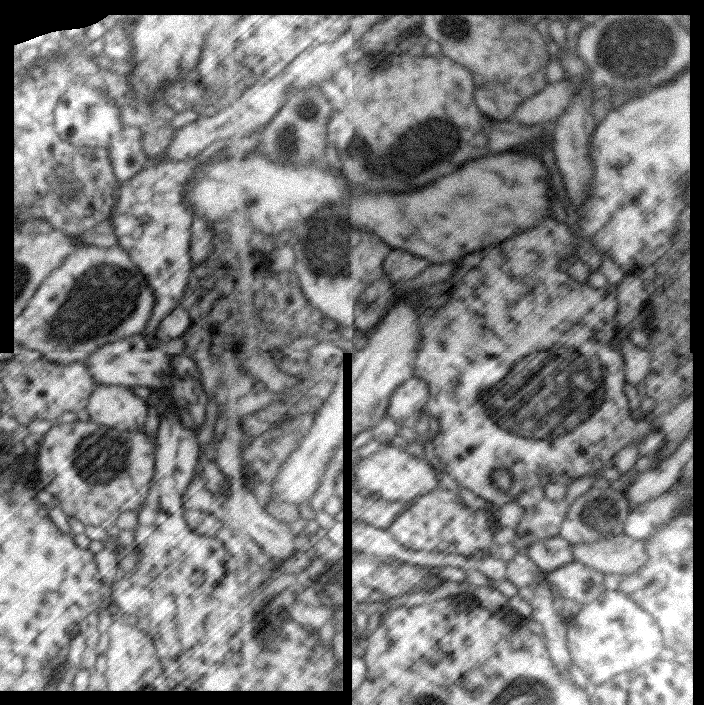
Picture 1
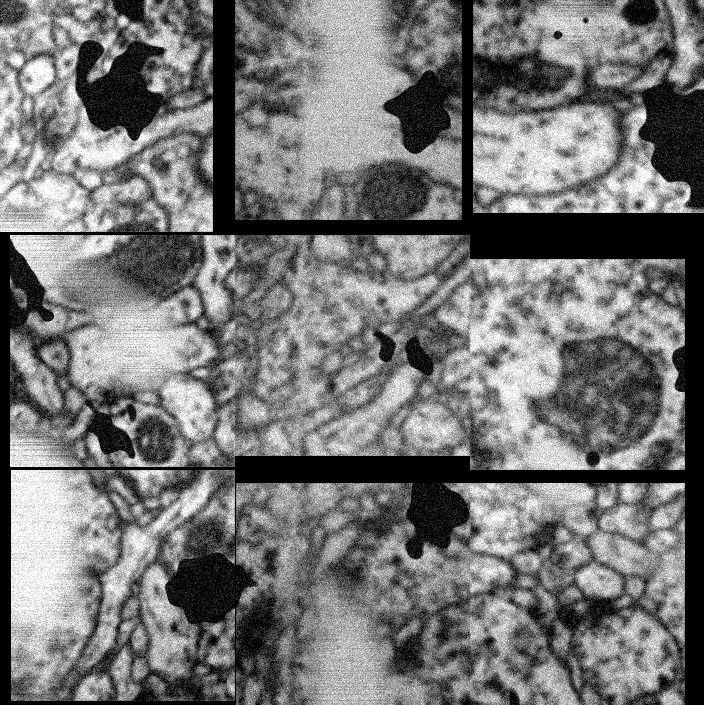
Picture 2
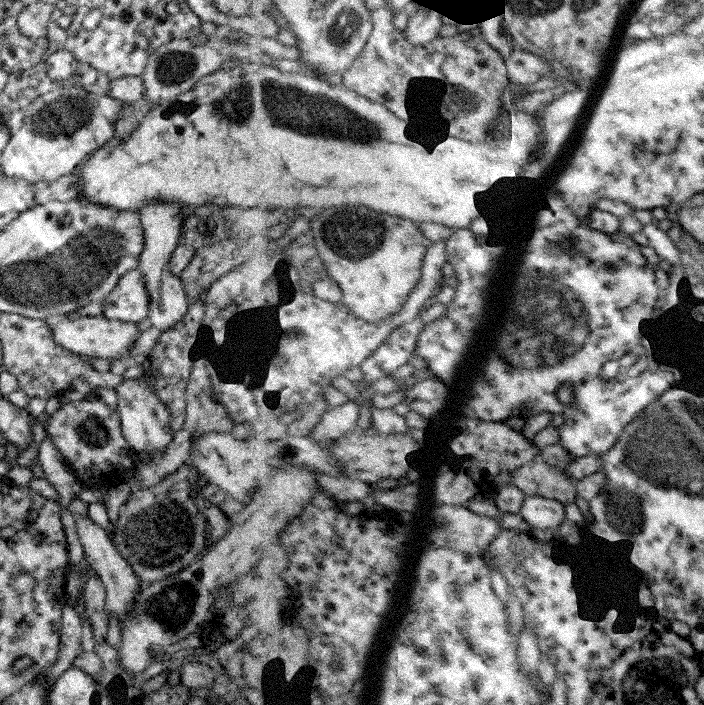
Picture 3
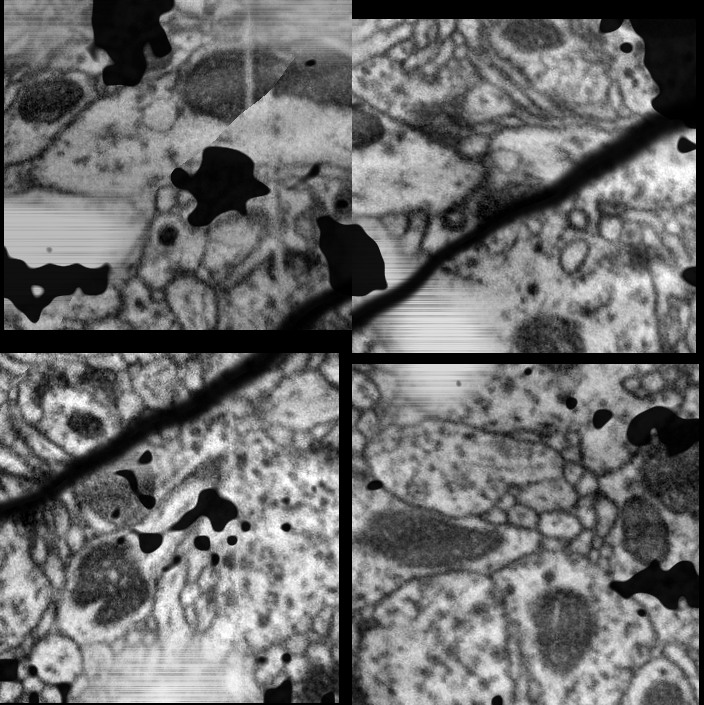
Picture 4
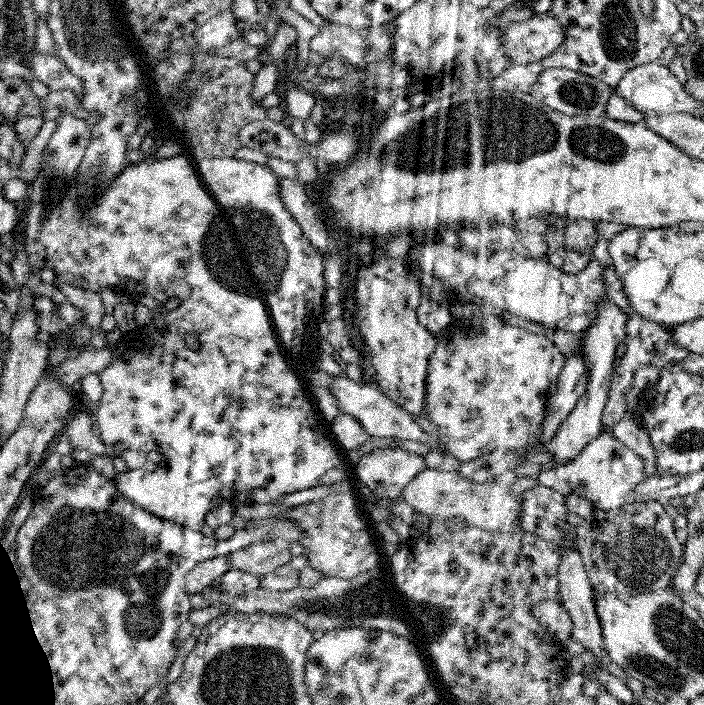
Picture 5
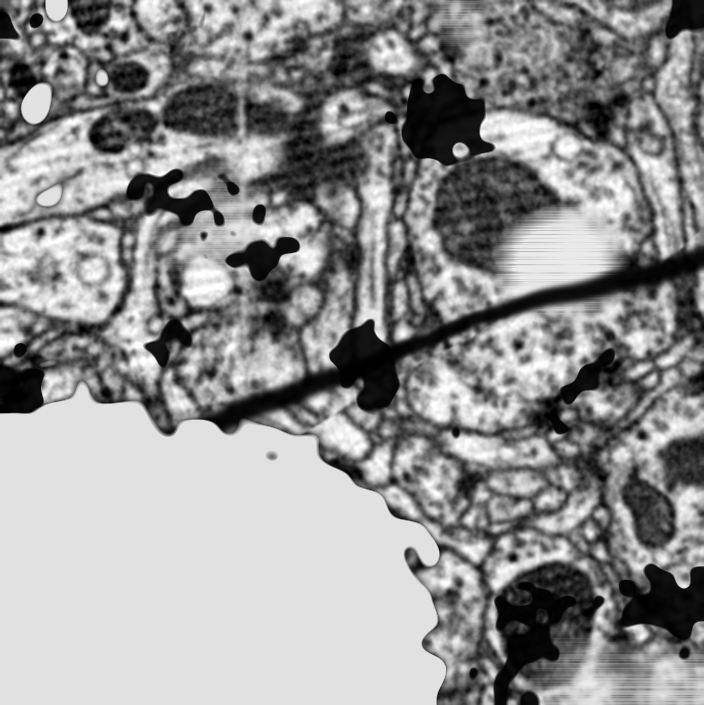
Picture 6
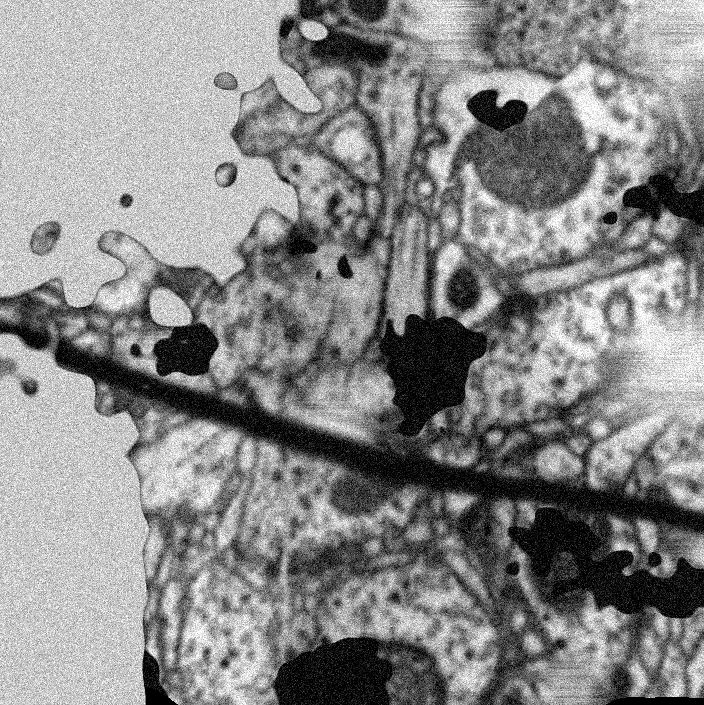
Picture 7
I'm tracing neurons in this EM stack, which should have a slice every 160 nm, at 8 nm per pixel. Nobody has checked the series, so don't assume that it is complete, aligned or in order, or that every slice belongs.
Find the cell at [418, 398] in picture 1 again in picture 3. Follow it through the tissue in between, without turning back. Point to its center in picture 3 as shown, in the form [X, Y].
[429, 398]

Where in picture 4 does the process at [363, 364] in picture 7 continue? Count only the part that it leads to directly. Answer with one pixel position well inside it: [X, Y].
[357, 389]

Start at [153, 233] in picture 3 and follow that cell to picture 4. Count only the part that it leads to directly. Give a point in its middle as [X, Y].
[193, 303]

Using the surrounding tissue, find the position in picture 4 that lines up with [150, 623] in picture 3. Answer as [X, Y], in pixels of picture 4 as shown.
[121, 573]

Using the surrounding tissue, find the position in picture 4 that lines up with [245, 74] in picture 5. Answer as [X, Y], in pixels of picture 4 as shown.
[483, 33]

